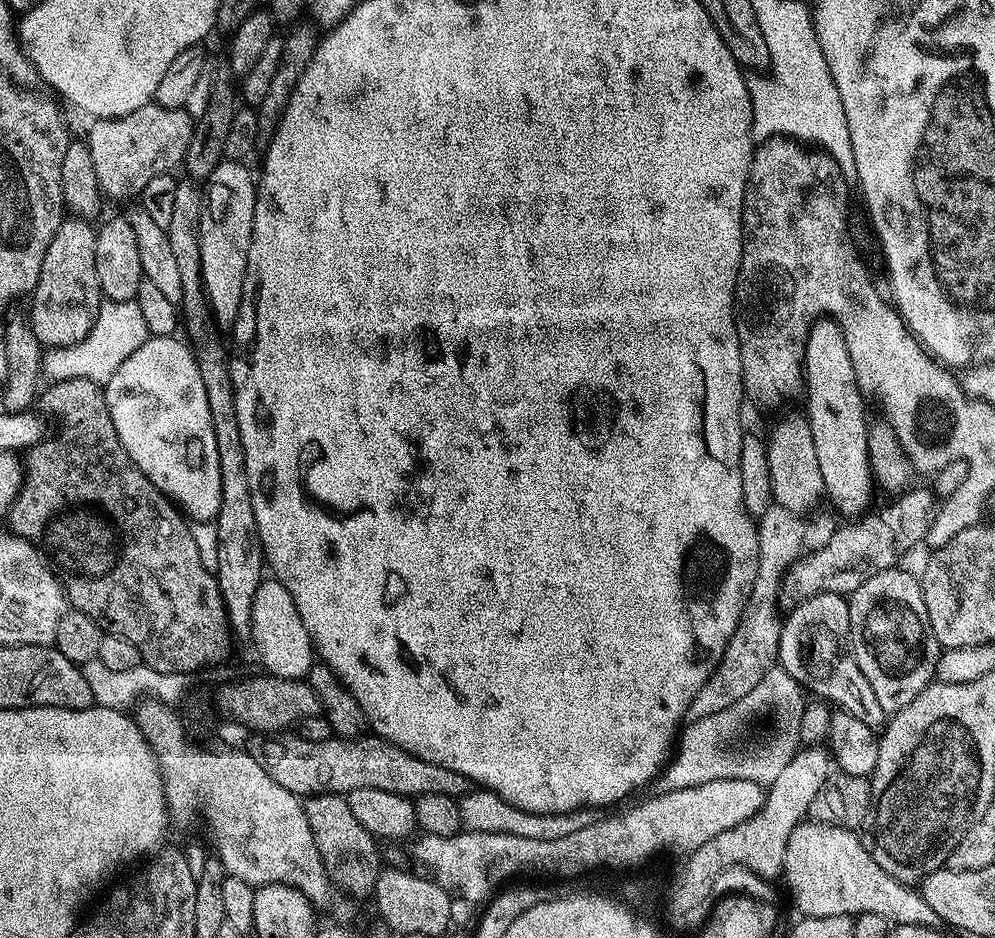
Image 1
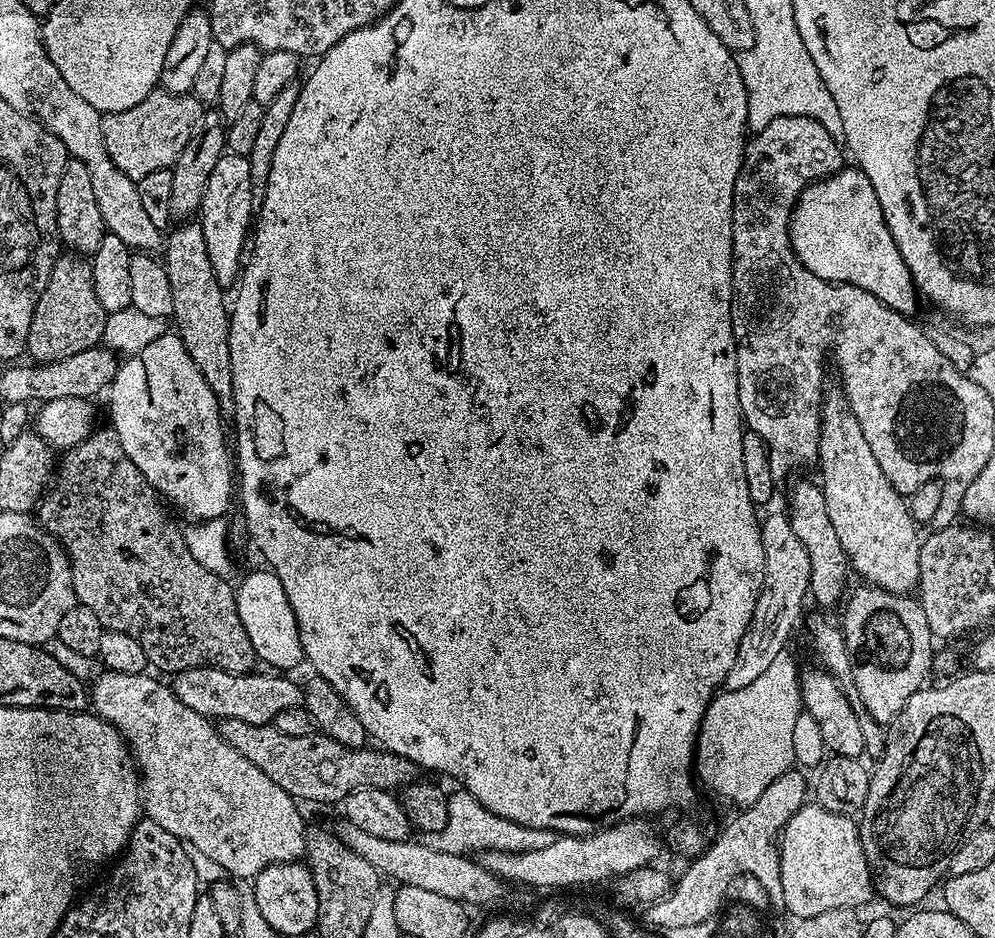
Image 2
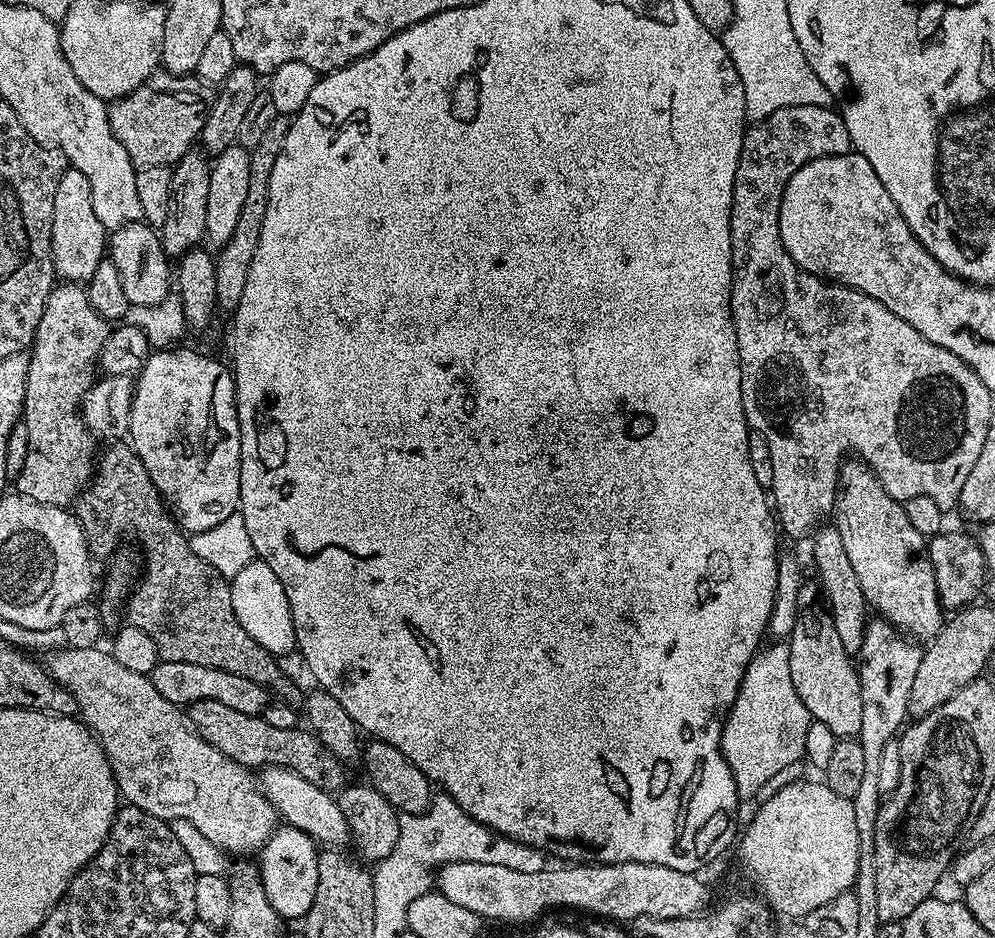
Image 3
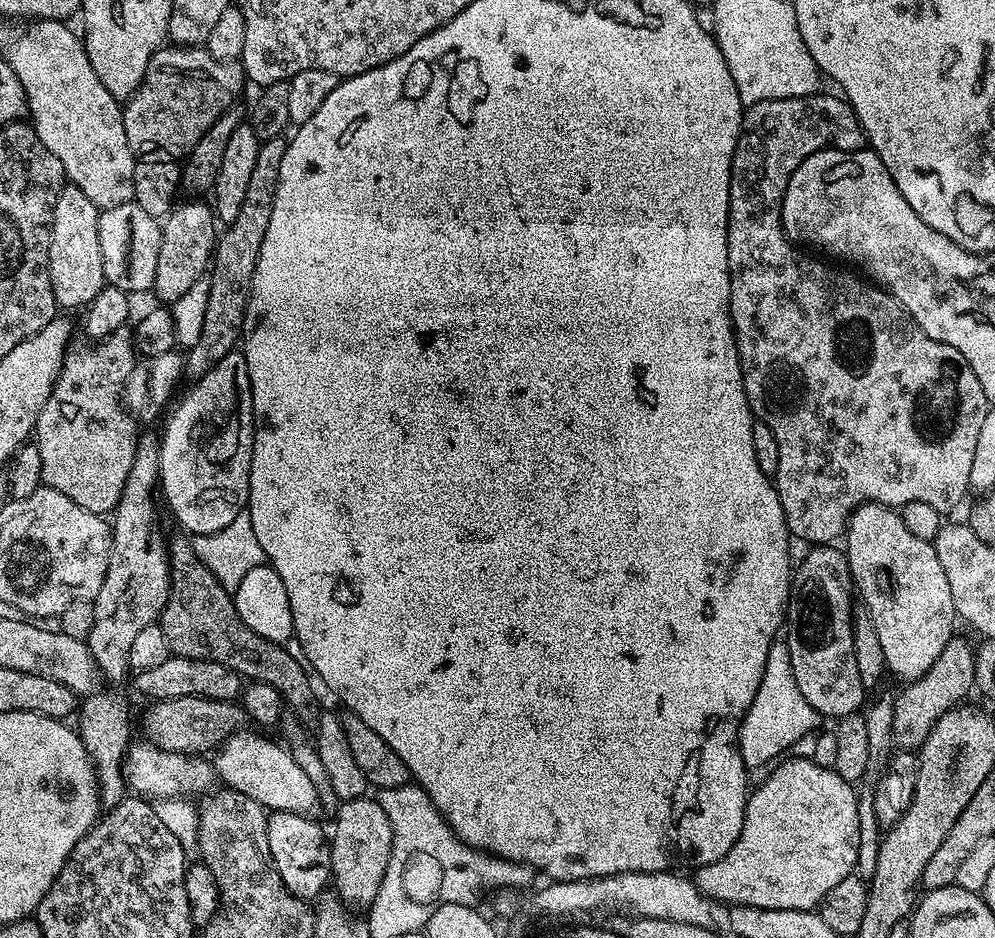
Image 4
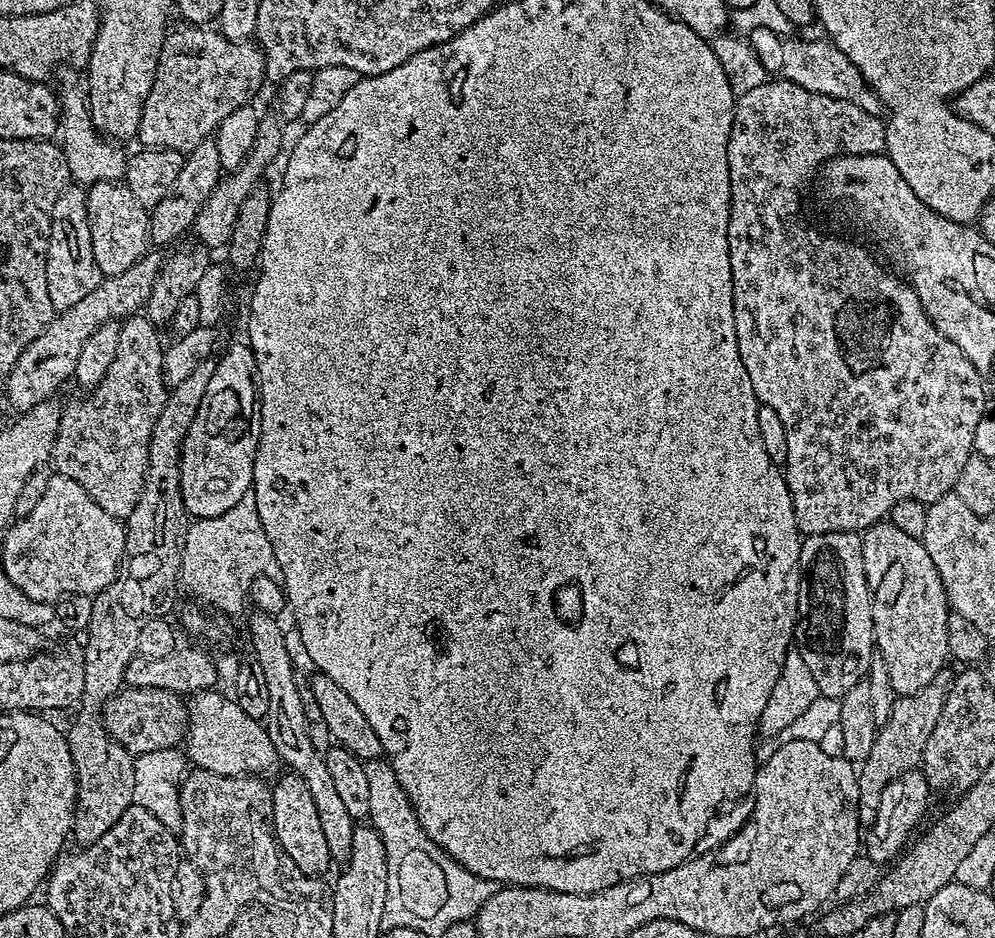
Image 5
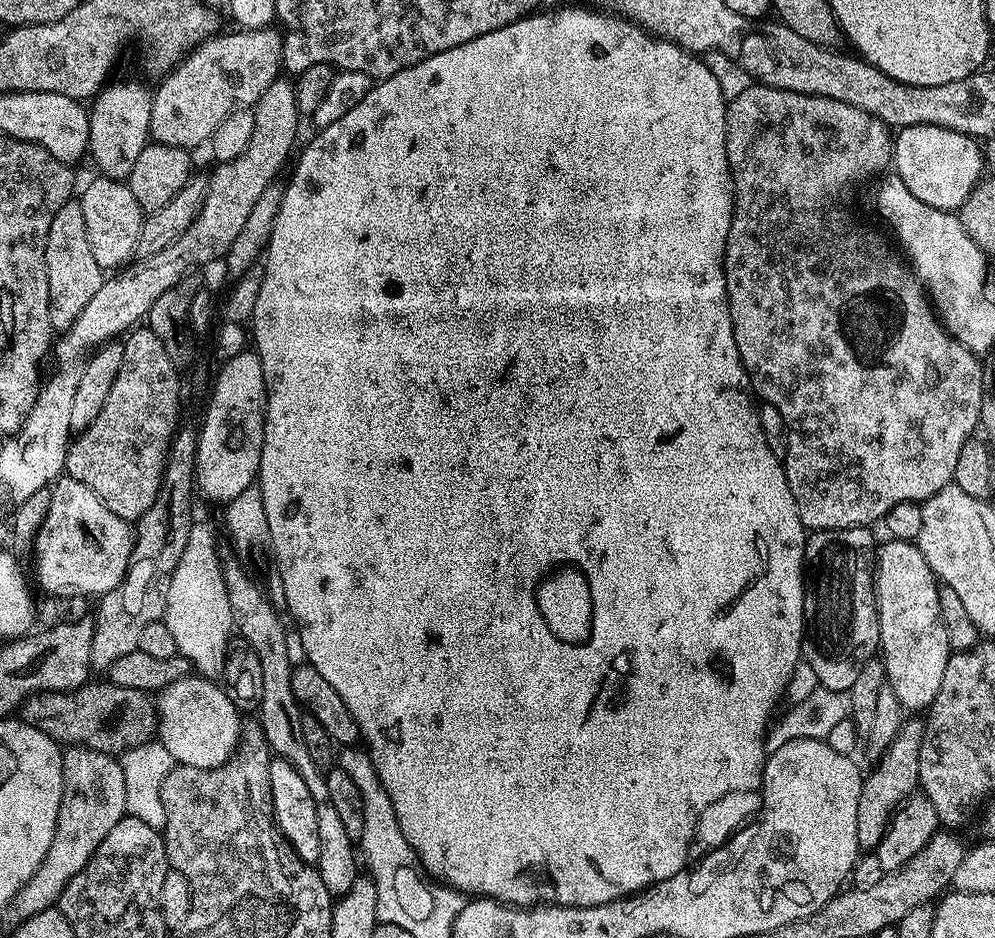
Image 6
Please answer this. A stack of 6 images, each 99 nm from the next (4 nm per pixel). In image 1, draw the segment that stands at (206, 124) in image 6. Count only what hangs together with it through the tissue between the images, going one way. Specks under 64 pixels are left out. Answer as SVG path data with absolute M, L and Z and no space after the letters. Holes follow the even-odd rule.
M143 104L125 116L96 118L86 135L90 158L94 162L94 174L98 174L100 191L112 200L124 200L127 196L139 197L140 190L163 172L172 172L183 161L186 146L190 146L190 134L194 118L181 108L163 108L160 104Z

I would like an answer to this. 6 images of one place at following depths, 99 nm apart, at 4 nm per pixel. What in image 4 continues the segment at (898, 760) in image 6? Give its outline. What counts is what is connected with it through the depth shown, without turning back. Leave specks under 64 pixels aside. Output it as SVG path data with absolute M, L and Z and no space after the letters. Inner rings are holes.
M953 635L950 642L940 655L934 665L922 678L909 680L903 685L904 688L897 696L894 696L894 730L892 731L892 743L900 750L919 750L926 742L930 730L951 708L957 707L968 696L968 691L975 689L974 674L975 649L969 642L960 638L960 635Z

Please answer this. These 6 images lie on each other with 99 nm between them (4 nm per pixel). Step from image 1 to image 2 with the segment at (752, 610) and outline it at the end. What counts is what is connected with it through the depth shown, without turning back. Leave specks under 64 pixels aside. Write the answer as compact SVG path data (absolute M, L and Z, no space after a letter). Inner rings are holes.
M783 511L773 516L763 517L760 533L762 534L762 554L764 555L764 573L760 583L760 593L754 602L754 614L750 618L750 626L746 634L742 634L742 642L738 642L738 650L734 658L734 666L730 666L730 674L725 680L729 690L743 688L755 681L770 662L778 654L789 647L788 639L800 620L800 611L804 608L804 599L809 599L808 583L810 582L810 554L806 554L806 546L794 534L794 526L790 526L787 515Z

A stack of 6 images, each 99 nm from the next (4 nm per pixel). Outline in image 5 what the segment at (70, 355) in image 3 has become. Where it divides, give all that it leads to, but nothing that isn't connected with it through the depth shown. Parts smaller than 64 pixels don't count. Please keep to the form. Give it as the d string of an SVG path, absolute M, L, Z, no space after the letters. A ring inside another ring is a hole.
M137 314L131 317L132 336L121 335L118 342L118 354L114 354L114 362L110 362L110 370L106 378L97 388L91 389L85 400L76 400L73 404L64 404L60 414L60 425L56 441L52 447L50 464L59 475L70 478L90 494L90 498L106 510L114 518L127 521L134 510L138 498L144 489L144 475L148 465L148 447L154 434L154 424L166 406L166 398L170 391L165 383L163 372L163 356L165 345L160 345L161 334L158 328L148 320L146 315Z

